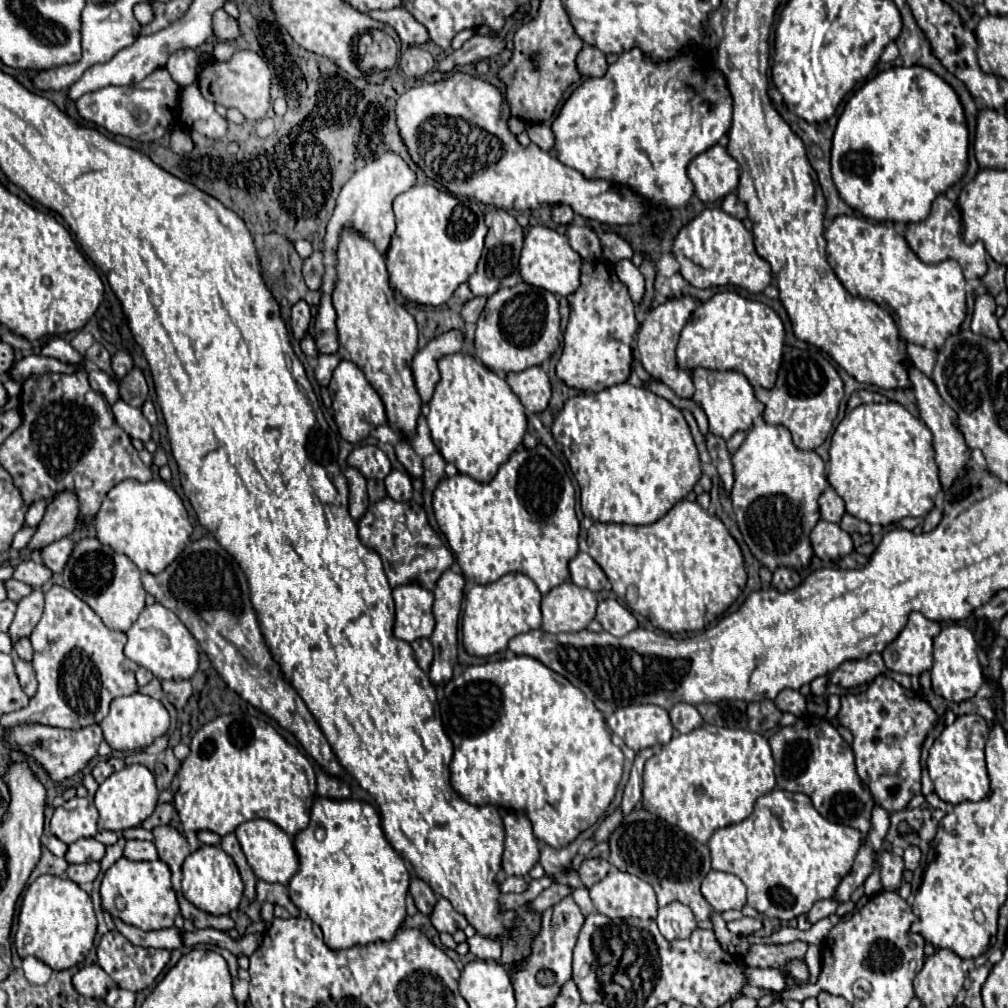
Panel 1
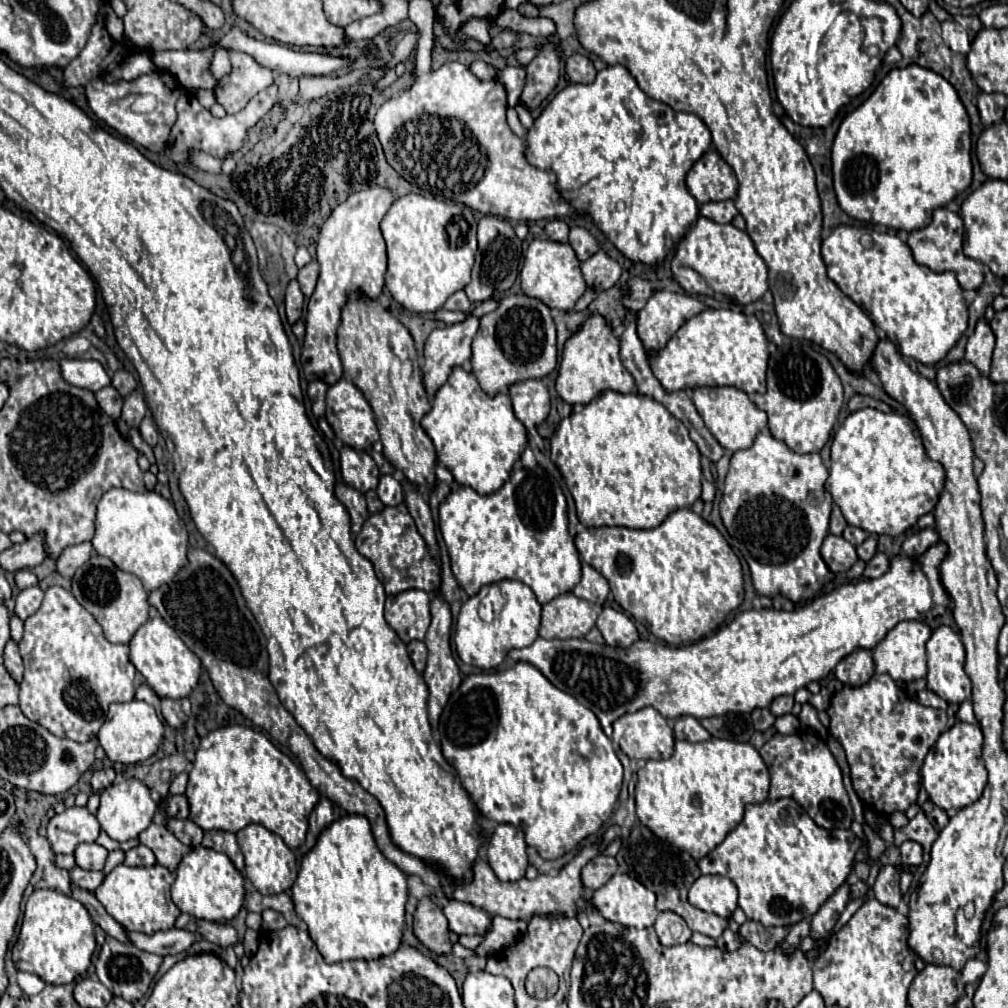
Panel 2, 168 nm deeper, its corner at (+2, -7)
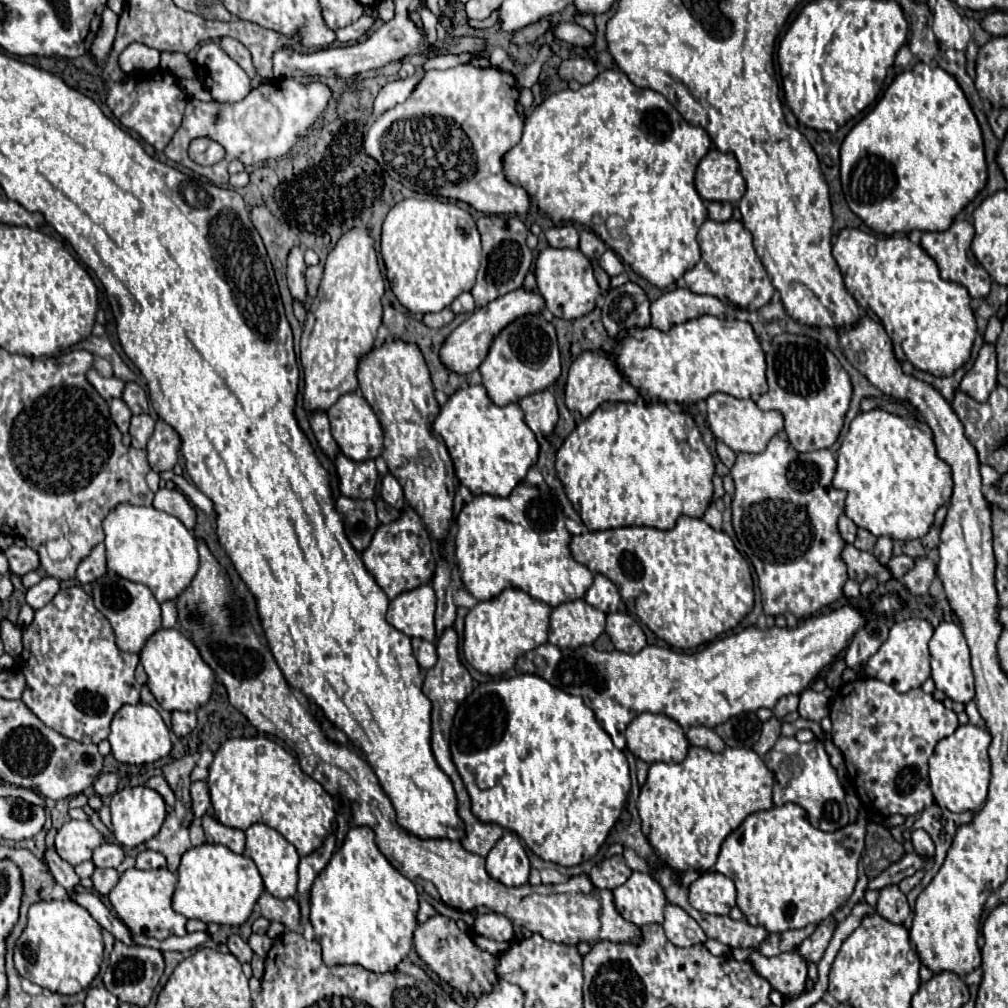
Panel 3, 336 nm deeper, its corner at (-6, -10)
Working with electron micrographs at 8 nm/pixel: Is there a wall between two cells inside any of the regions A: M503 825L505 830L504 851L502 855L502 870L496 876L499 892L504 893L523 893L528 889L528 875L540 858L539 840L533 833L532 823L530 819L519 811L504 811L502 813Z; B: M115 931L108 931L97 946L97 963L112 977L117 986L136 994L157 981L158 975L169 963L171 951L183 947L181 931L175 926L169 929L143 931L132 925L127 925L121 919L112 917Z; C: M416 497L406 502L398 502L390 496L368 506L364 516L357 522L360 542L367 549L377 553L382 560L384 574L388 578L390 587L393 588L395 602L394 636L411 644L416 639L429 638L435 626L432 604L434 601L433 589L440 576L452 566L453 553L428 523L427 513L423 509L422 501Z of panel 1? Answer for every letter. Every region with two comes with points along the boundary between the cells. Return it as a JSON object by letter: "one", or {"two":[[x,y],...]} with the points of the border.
{"A":{"two":[[502,868],[506,874],[527,878]]},"B":{"two":[[116,930],[133,944],[165,948],[170,951]]},"C":{"two":[[393,588],[401,584],[414,582],[432,591]]}}

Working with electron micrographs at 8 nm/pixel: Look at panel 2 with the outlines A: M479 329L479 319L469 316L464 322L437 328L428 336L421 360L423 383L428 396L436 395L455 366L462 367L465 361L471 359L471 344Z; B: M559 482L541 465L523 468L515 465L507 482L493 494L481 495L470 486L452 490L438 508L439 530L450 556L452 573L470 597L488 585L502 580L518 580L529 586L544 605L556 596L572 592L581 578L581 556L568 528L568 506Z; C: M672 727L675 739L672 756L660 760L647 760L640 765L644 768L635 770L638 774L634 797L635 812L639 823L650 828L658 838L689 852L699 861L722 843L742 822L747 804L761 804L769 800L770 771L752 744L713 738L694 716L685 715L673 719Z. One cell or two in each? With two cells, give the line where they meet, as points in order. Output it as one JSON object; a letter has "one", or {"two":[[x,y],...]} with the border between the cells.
{"A":"one","B":"one","C":{"two":[[711,737],[695,742],[686,740],[675,741]]}}

